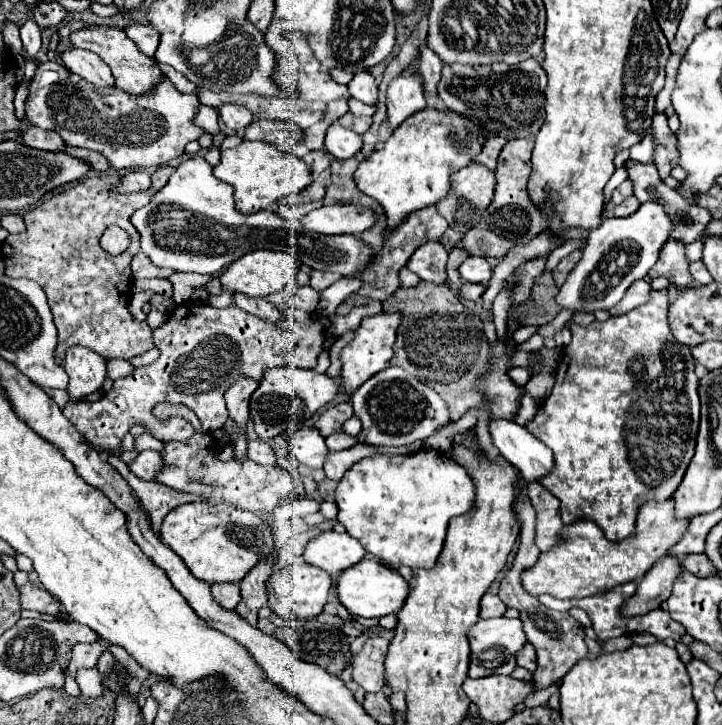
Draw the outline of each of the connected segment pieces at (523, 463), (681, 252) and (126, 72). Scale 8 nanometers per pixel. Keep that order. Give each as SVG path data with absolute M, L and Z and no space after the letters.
M493 418L489 422L489 434L501 456L519 468L527 482L539 480L553 468L553 452L517 422Z
M669 238L661 252L659 252L659 260L657 264L649 270L651 278L659 278L659 276L667 276L669 282L677 288L677 290L685 290L693 284L693 276L689 272L689 258L685 256L685 244L679 240Z
M91 26L91 28L81 28L69 34L69 40L75 48L85 48L91 50L95 54L99 54L99 58L111 68L113 76L115 76L115 84L121 90L127 90L129 94L145 94L149 92L159 80L161 80L161 70L157 68L155 60L145 56L143 52L139 52L139 48L135 46L135 42L131 42L125 34L125 30L115 28L115 26Z

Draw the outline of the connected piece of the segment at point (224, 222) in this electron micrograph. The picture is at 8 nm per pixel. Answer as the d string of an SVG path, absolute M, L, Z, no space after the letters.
M193 156L185 160L175 174L169 178L165 188L153 194L151 202L133 212L131 224L141 234L141 252L151 258L151 262L159 268L171 268L175 272L199 272L199 274L213 274L221 270L225 264L245 256L253 250L283 250L295 256L299 262L323 270L323 272L337 272L341 276L349 276L353 272L363 272L373 258L373 252L357 238L357 236L323 236L323 234L305 234L299 222L289 222L277 216L275 212L261 210L251 216L243 216L235 210L233 204L233 188L213 176L211 164L203 158Z

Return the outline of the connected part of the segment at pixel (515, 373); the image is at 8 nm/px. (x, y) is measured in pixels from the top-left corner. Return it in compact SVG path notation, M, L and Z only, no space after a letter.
M531 366L514 367L508 371L508 375L515 384L523 388L525 384L530 380L532 376L531 372Z

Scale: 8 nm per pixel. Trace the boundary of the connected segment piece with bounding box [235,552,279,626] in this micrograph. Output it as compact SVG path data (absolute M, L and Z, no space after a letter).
M271 552L265 560L261 560L255 568L247 572L247 576L241 580L241 602L237 604L235 612L247 618L253 626L257 624L257 612L267 604L267 592L265 592L265 580L269 574L273 574L277 566L277 554Z

